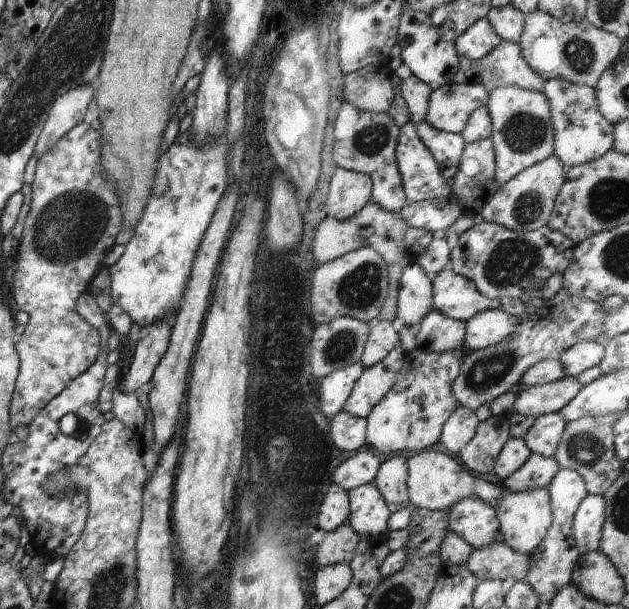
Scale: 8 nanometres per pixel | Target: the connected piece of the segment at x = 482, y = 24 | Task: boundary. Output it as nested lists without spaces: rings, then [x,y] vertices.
[[[487,17],[474,22],[461,36],[455,39],[455,50],[460,58],[477,60],[487,56],[499,46],[502,38],[493,30]]]

